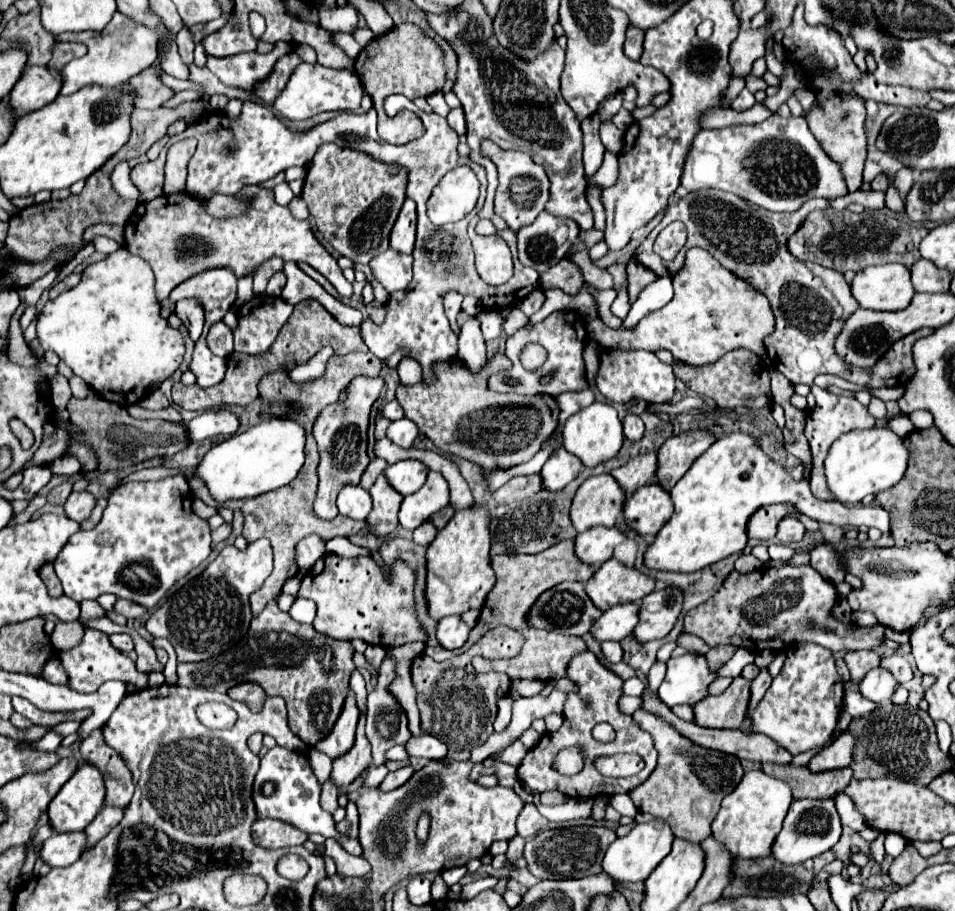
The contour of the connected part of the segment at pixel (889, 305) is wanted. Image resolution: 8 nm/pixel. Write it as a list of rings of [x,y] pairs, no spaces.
[[[900,263],[866,267],[852,281],[852,295],[862,309],[900,311],[910,305],[914,293],[910,269]]]

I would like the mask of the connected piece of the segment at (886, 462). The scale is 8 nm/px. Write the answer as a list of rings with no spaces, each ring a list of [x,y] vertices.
[[[888,427],[854,429],[836,439],[826,457],[826,479],[830,491],[844,505],[860,503],[866,495],[876,495],[896,485],[908,467],[908,449],[904,439]]]

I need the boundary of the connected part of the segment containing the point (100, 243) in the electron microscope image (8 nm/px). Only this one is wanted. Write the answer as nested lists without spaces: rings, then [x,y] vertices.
[[[96,237],[96,239],[92,241],[92,245],[94,245],[96,251],[102,253],[102,255],[110,255],[110,253],[114,253],[114,251],[120,247],[116,241],[112,241],[112,239],[108,239],[108,237]]]

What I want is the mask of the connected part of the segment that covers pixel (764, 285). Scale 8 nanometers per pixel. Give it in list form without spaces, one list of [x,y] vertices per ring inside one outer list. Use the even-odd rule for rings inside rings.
[[[700,189],[692,191],[686,197],[682,197],[678,203],[670,205],[664,213],[664,219],[658,227],[646,237],[646,241],[636,249],[634,259],[636,263],[648,267],[658,277],[672,277],[684,267],[684,251],[690,247],[702,247],[706,249],[724,269],[734,273],[738,279],[744,279],[750,283],[758,293],[766,295],[770,301],[770,307],[774,311],[774,331],[764,339],[768,357],[772,365],[792,383],[808,383],[812,385],[814,377],[818,373],[830,373],[838,375],[850,383],[864,385],[870,389],[878,387],[904,387],[912,375],[914,375],[914,357],[912,357],[912,345],[920,339],[932,333],[932,329],[920,329],[916,333],[910,333],[902,339],[898,339],[888,353],[872,367],[862,369],[856,365],[846,363],[842,357],[834,353],[834,339],[840,335],[846,315],[838,299],[832,295],[832,291],[826,287],[822,277],[818,277],[806,263],[798,261],[788,251],[788,239],[794,235],[804,219],[816,211],[816,209],[828,209],[828,199],[810,199],[804,203],[800,211],[794,213],[772,213],[762,207],[756,207],[748,203],[746,199],[740,199],[738,195],[718,191],[718,189]],[[672,221],[682,221],[688,227],[688,241],[684,249],[678,253],[678,257],[670,263],[662,261],[654,251],[654,239],[658,233]]]

